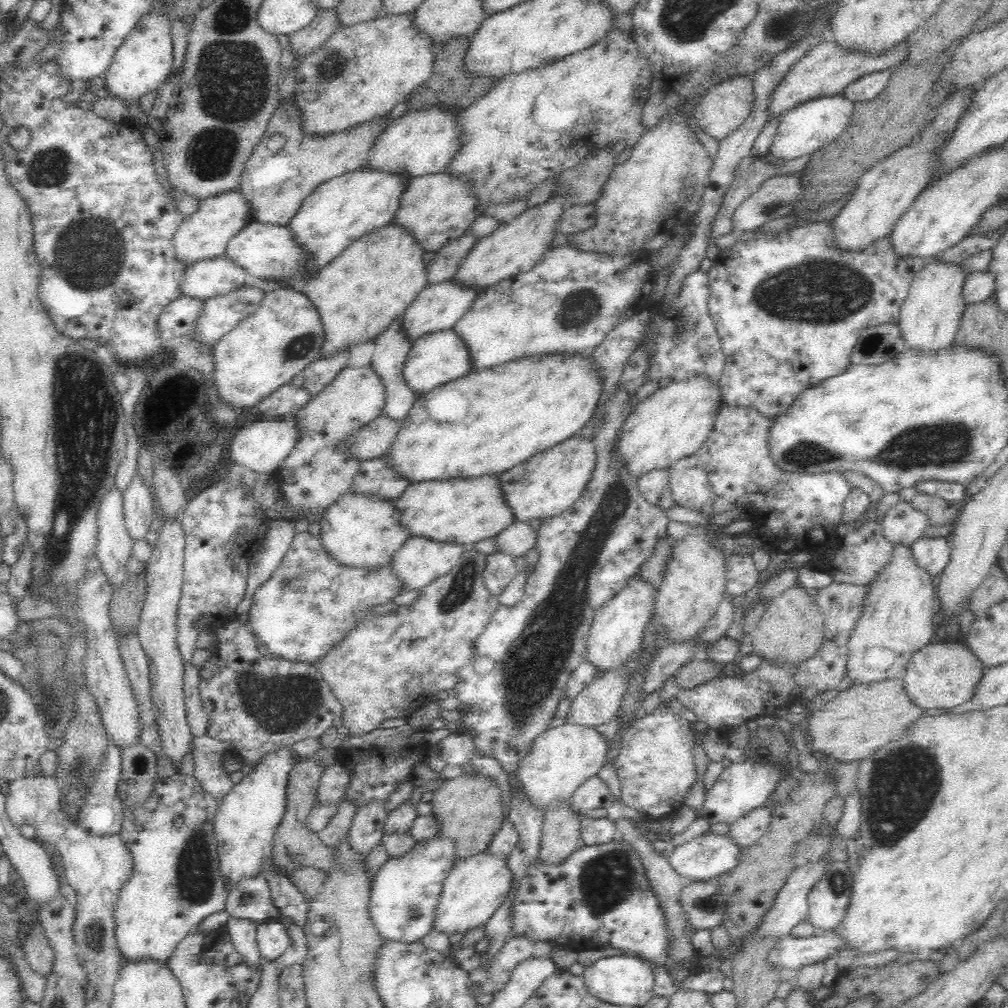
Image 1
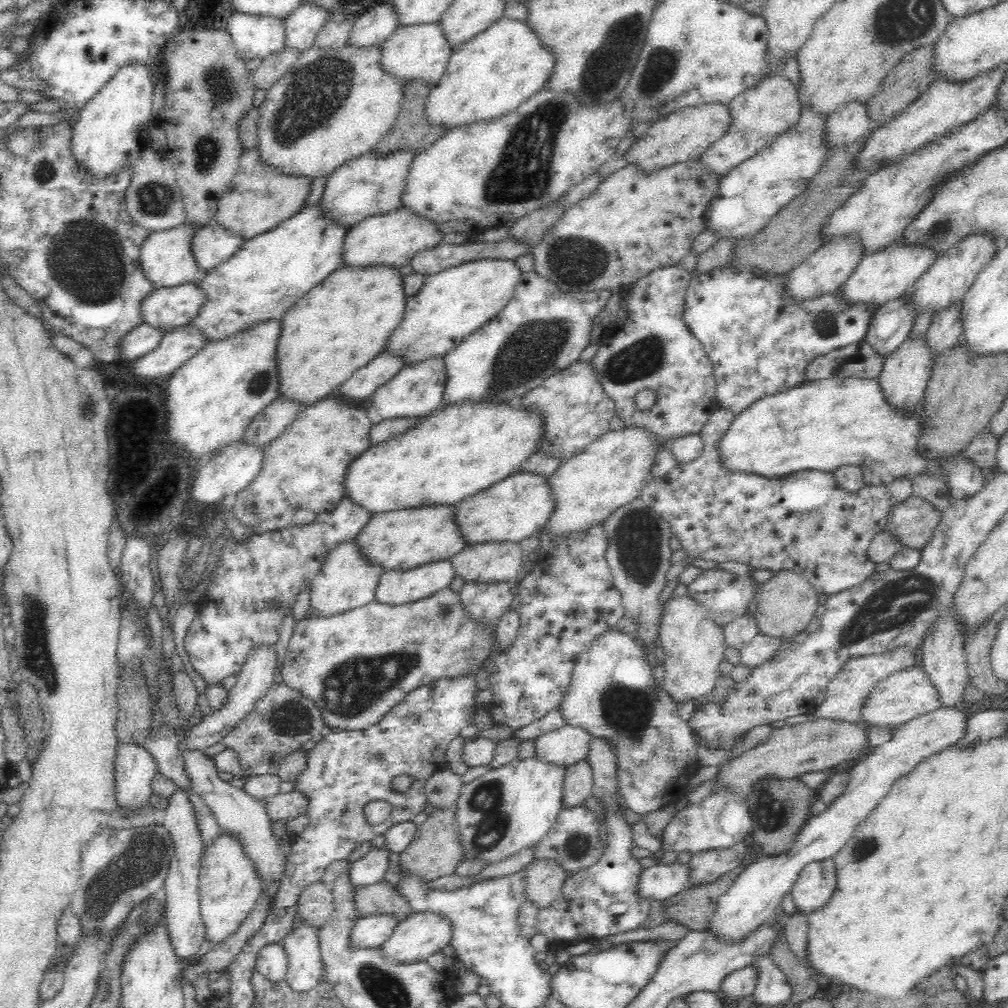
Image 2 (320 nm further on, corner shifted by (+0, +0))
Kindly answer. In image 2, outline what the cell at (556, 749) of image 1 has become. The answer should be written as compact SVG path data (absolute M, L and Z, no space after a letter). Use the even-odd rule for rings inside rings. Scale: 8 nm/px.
M514 758L512 762L488 770L484 776L476 778L470 784L464 784L459 792L456 802L458 811L458 829L463 837L463 846L466 856L480 857L486 859L488 864L500 860L502 857L510 856L522 850L532 848L546 837L552 825L556 822L558 815L564 809L564 780L567 776L567 766L555 764L550 760L539 758Z

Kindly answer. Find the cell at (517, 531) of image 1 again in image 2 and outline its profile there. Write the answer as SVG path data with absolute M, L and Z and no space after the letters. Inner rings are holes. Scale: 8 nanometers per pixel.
M488 541L468 545L450 561L455 575L466 581L517 581L522 549L516 541Z

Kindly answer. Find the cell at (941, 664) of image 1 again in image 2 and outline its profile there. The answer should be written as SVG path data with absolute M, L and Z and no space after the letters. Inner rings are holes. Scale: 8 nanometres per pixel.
M920 663L890 673L872 688L870 694L871 696L868 696L867 704L862 712L862 719L872 726L886 726L891 730L895 730L908 720L933 712L943 706L943 696L940 694L940 689L928 677L928 673L924 671L924 667Z

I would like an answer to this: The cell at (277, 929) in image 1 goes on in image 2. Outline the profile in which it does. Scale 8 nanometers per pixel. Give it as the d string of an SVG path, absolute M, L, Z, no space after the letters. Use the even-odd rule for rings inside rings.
M272 941L258 951L256 971L271 982L278 982L285 979L288 963L283 943Z

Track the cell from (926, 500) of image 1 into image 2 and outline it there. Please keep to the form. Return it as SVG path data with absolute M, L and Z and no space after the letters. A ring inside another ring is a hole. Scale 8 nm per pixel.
M911 495L893 505L886 529L900 539L902 546L922 549L930 542L942 516L943 512L934 503Z

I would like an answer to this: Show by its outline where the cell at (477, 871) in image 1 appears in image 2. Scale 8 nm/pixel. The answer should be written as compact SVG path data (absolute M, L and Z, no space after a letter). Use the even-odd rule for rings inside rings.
M412 911L380 947L394 960L424 960L453 941L452 926L452 919L438 911Z

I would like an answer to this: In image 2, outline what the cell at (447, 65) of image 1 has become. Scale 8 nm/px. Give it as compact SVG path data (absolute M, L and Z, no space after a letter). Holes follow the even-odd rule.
M410 79L404 86L404 98L402 98L402 108L398 114L398 118L378 142L375 150L380 153L387 153L400 147L414 147L416 152L425 149L429 144L438 140L449 128L444 123L430 123L426 117L426 102L435 83L428 83L424 79Z

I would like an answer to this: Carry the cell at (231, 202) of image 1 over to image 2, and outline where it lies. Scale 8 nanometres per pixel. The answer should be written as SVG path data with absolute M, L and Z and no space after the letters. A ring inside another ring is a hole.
M180 224L168 230L151 232L141 251L141 265L146 277L152 280L156 288L168 288L193 282L200 277L198 262L193 250L195 235L205 228L205 224Z

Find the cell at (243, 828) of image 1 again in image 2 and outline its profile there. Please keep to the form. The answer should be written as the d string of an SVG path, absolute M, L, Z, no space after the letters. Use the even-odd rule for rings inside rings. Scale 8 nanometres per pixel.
M222 832L203 849L199 870L200 912L206 925L206 938L215 944L234 932L248 916L262 892L262 877L243 840L232 832Z

